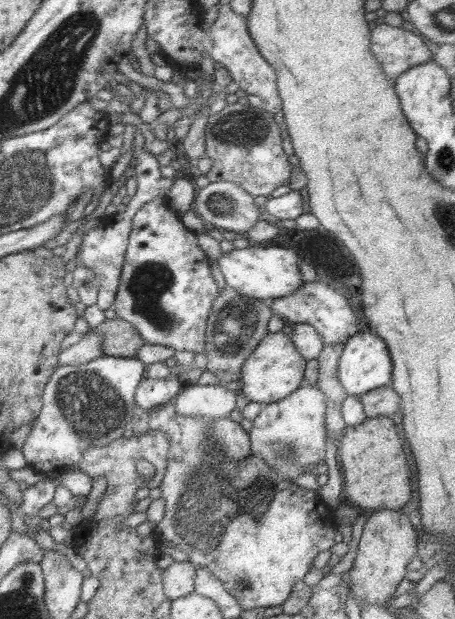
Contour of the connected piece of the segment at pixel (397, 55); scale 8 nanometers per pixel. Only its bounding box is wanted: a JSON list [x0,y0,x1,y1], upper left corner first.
[370,23,433,81]

